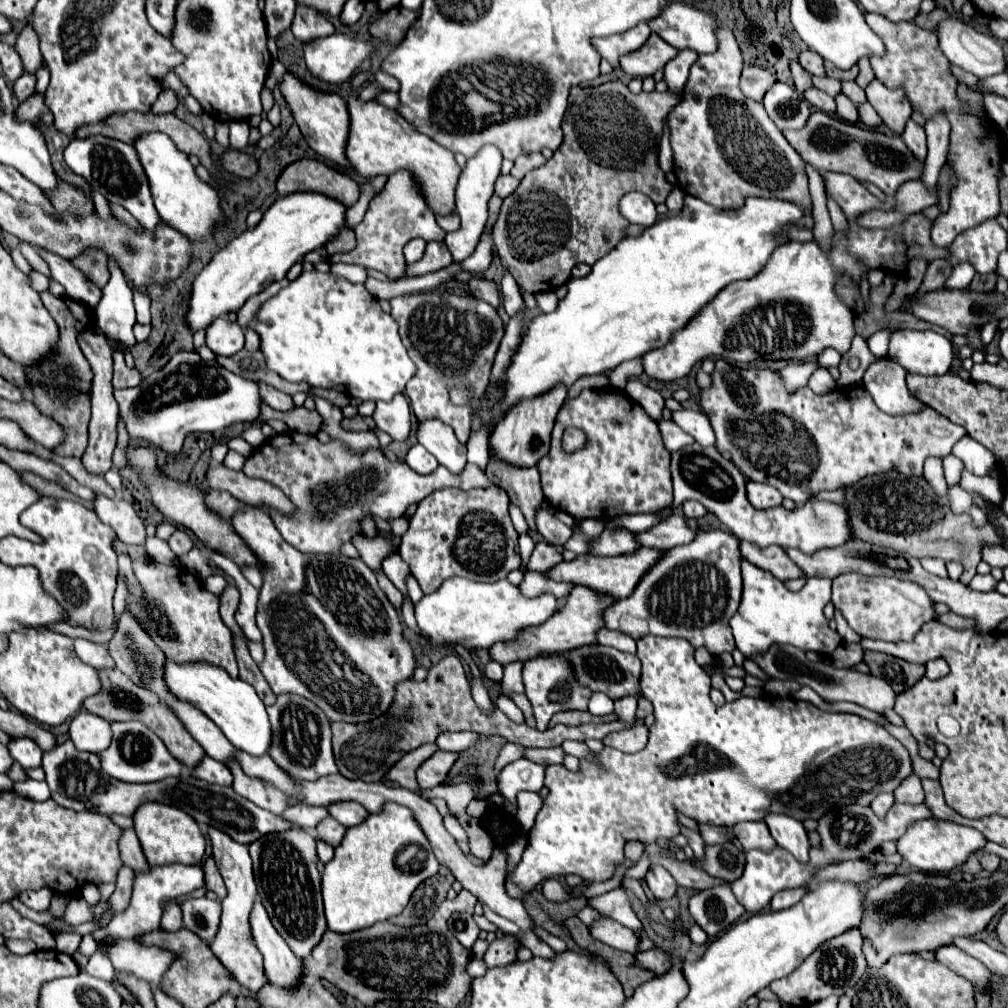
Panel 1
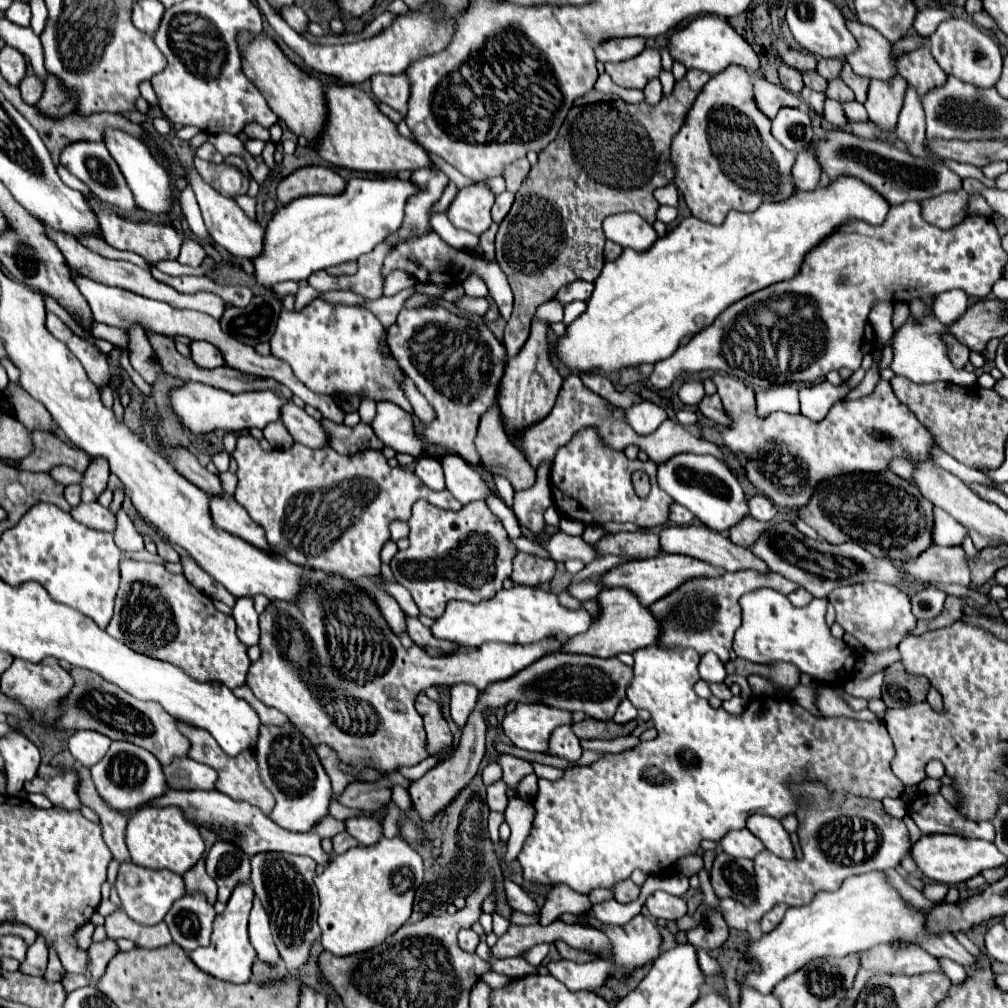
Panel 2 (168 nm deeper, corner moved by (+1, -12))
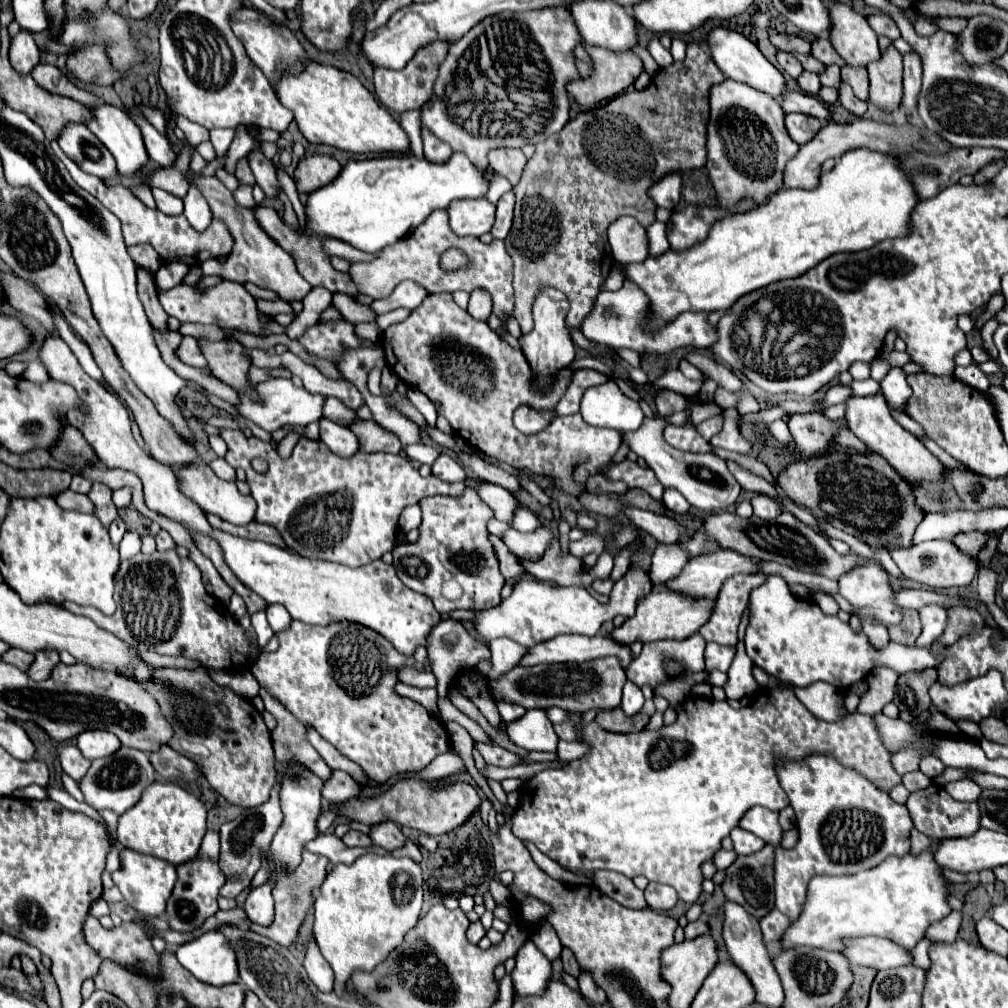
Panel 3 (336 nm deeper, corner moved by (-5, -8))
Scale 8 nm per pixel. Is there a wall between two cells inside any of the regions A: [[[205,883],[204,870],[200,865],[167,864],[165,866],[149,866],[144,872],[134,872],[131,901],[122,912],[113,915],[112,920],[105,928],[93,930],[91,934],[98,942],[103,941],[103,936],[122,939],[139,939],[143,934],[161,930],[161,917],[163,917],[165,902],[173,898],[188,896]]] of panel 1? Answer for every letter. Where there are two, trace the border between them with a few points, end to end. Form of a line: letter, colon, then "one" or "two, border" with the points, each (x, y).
A: one

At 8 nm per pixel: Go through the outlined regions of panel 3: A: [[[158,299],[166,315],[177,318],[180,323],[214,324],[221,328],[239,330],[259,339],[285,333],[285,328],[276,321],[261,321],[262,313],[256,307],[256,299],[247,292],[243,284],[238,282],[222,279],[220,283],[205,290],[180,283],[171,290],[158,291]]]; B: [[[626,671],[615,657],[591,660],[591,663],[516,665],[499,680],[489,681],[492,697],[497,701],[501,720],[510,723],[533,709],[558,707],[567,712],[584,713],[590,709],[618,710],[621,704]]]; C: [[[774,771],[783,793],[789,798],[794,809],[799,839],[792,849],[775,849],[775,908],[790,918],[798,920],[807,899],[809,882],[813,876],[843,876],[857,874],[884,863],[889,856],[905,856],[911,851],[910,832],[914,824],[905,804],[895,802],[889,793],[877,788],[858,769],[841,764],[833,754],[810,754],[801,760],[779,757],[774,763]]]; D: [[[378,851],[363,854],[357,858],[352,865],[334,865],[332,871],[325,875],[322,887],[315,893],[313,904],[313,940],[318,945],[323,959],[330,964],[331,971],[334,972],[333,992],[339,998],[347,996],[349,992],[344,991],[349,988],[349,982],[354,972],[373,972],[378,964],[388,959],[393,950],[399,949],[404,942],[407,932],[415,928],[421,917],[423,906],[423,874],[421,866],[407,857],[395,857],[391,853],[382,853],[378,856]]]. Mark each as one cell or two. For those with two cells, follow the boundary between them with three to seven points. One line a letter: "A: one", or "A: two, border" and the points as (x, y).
A: one
B: two, border (497, 701), (503, 699), (519, 703), (526, 710)
C: one
D: one

